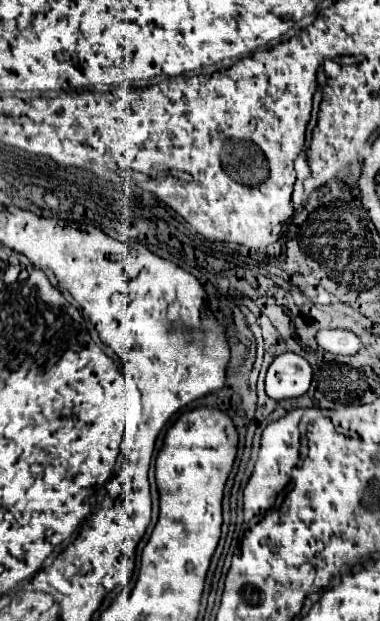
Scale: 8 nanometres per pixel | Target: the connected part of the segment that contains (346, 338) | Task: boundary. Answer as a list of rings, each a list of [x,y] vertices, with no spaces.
[[[320,329],[316,341],[322,349],[334,355],[354,355],[362,347],[360,337],[348,329]]]

